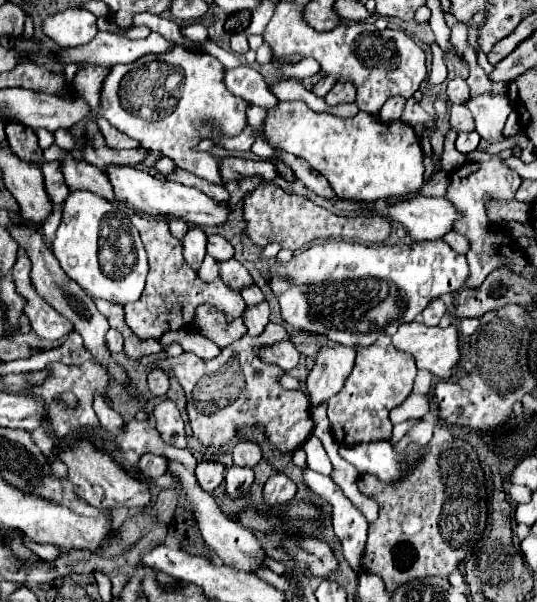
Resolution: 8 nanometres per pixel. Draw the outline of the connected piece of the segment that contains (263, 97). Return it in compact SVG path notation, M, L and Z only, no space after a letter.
M241 65L235 69L225 69L225 87L229 91L253 105L263 109L271 109L277 105L277 99L269 91L263 75L249 65Z

